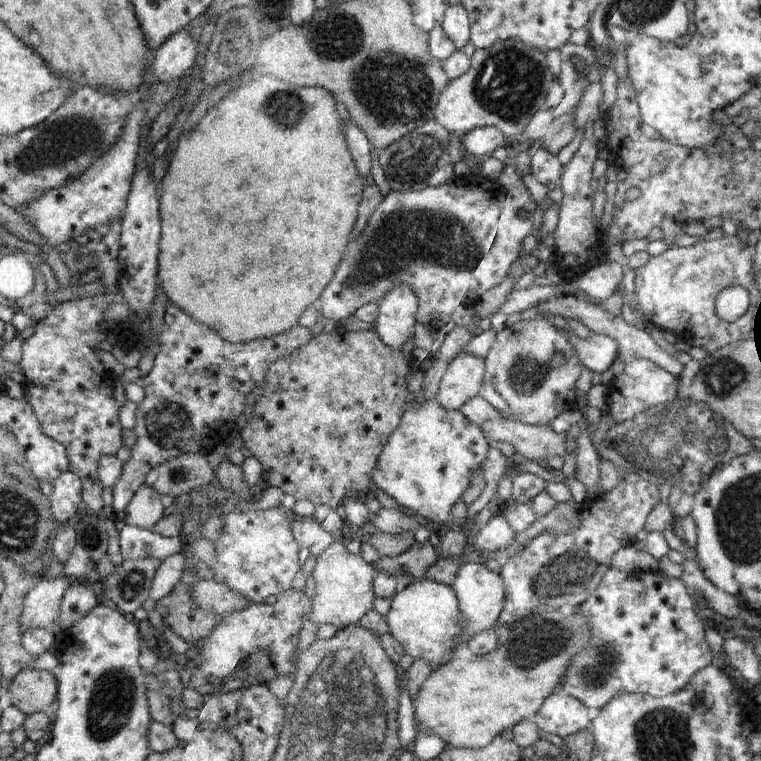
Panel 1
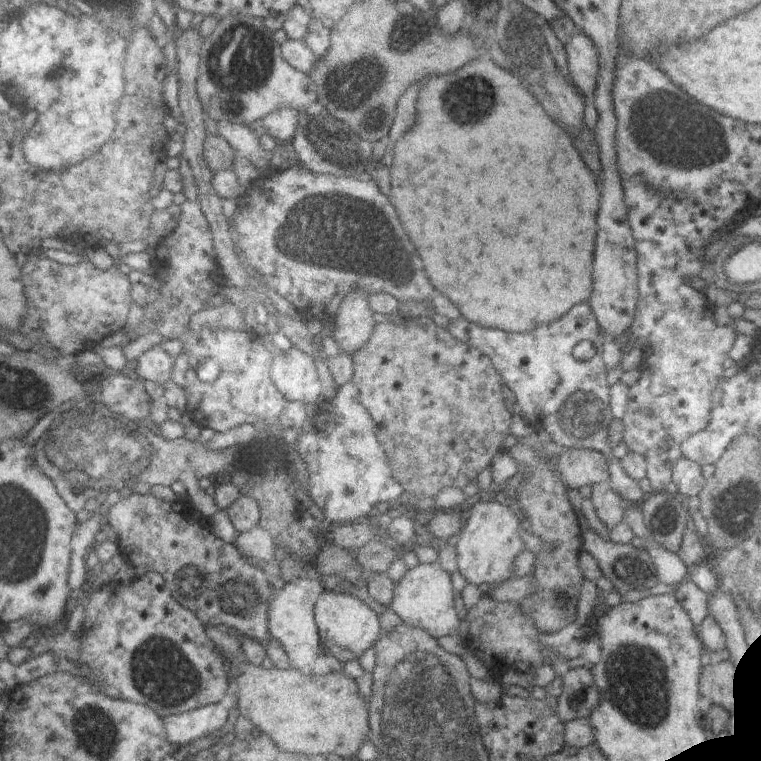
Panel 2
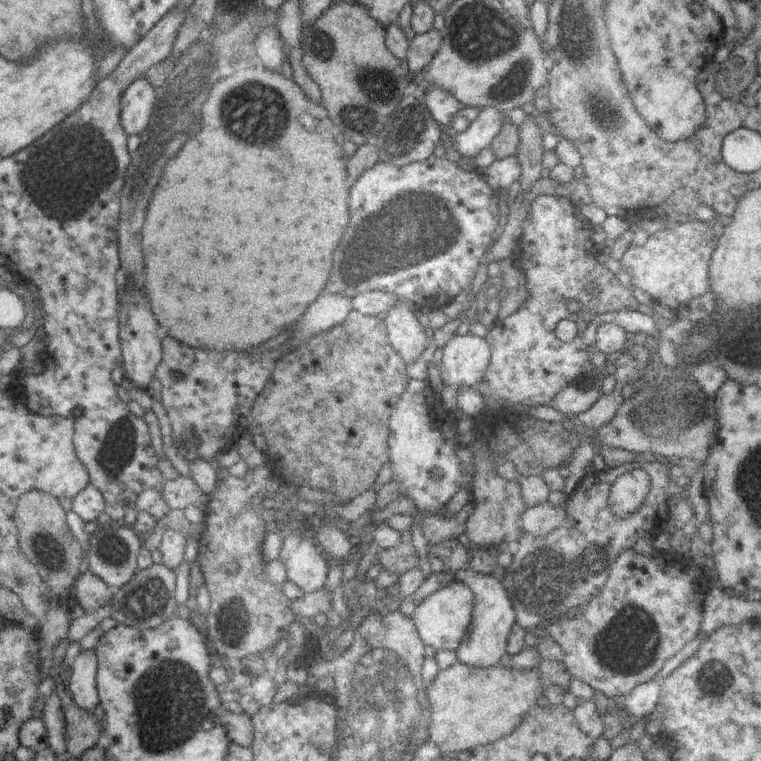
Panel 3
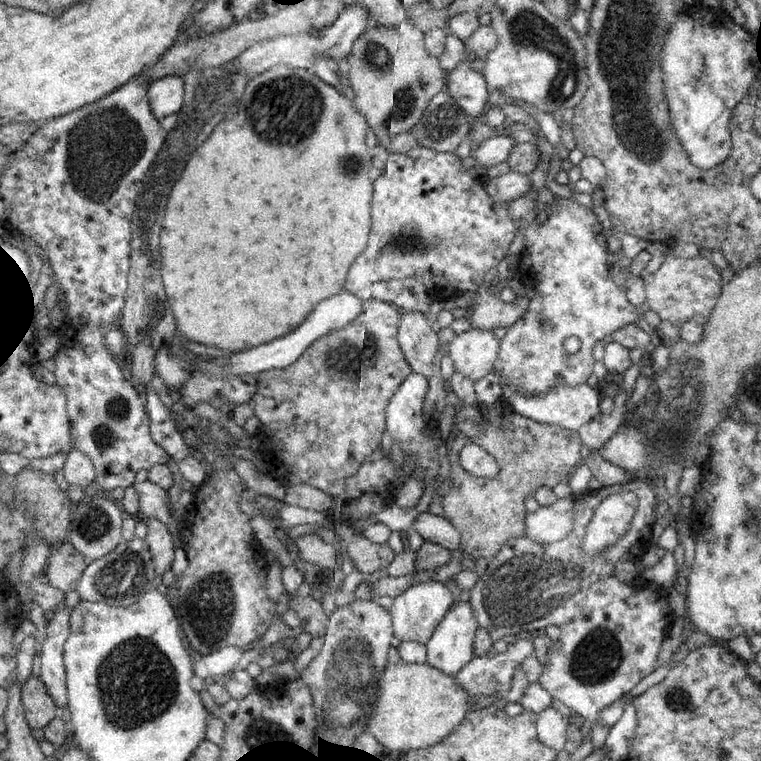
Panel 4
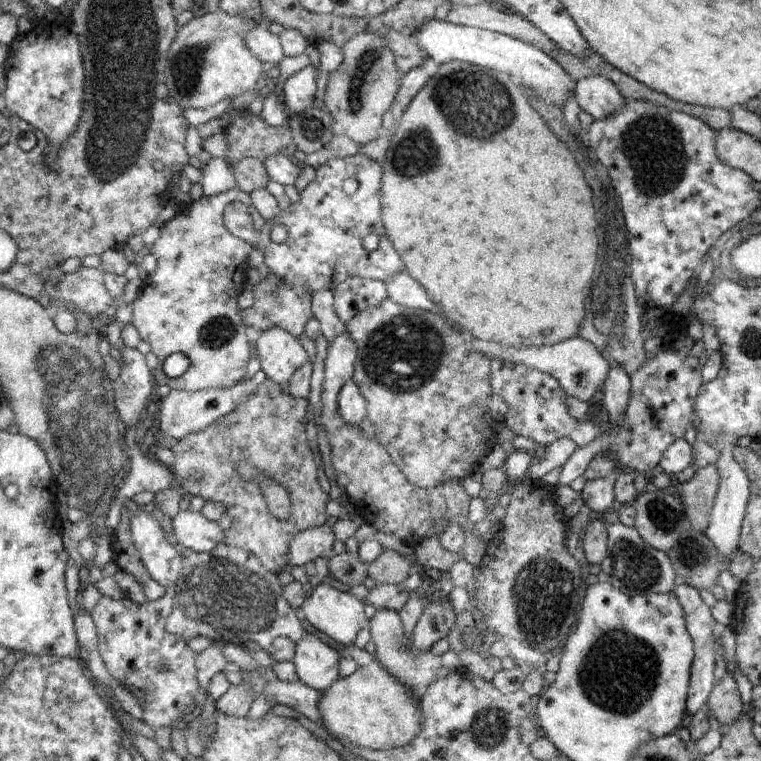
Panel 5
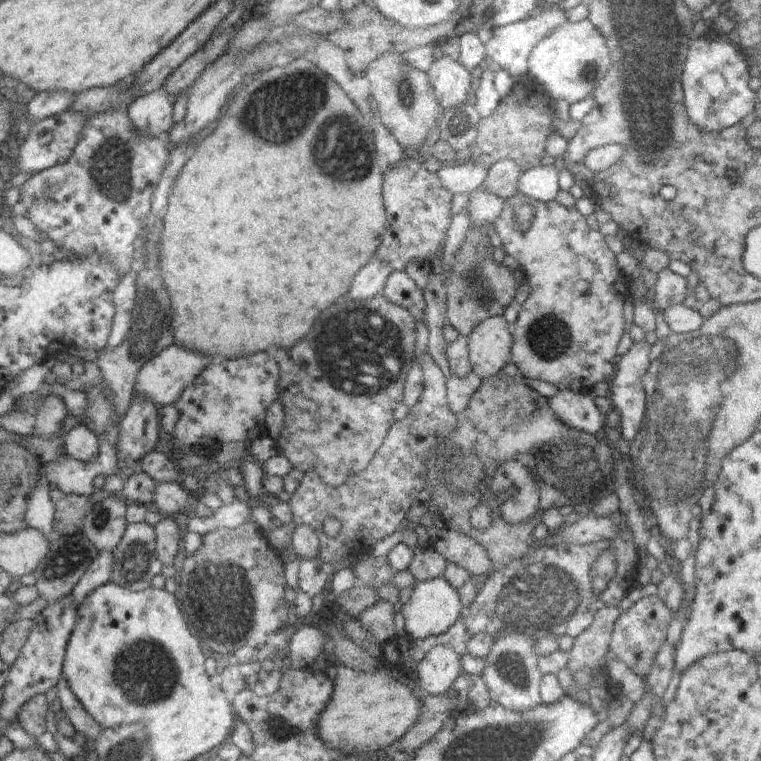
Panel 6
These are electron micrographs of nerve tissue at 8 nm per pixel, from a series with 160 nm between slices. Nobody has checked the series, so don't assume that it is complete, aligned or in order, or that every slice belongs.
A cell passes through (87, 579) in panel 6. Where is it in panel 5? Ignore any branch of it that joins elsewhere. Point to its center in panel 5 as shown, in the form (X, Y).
(699, 622)

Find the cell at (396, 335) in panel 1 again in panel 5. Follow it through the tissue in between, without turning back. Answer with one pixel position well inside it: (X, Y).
(362, 467)

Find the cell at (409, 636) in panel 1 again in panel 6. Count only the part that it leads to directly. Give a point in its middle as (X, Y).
(435, 608)

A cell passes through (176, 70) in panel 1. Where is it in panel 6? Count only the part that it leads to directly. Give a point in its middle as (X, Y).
(152, 114)

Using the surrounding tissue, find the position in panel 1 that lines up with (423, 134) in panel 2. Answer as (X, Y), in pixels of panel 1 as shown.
(331, 144)

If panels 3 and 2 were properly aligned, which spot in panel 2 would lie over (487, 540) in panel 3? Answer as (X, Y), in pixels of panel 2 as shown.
(293, 552)

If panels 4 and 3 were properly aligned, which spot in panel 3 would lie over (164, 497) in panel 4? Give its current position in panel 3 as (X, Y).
(180, 514)

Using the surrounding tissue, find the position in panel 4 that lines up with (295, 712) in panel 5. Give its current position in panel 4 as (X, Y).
(466, 703)

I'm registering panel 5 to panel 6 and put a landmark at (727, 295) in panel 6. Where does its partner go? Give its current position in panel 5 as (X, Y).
(33, 295)

